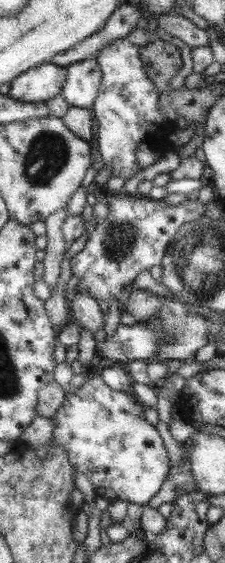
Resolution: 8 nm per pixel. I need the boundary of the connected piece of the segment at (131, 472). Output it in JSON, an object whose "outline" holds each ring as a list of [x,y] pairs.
{"outline":[[[96,373],[86,380],[71,396],[68,396],[54,419],[56,422],[54,441],[70,456],[77,471],[86,475],[96,489],[106,489],[115,499],[145,505],[152,501],[162,489],[162,481],[168,473],[168,457],[162,447],[162,437],[155,425],[144,420],[144,403],[132,394],[112,389],[104,378]]]}

